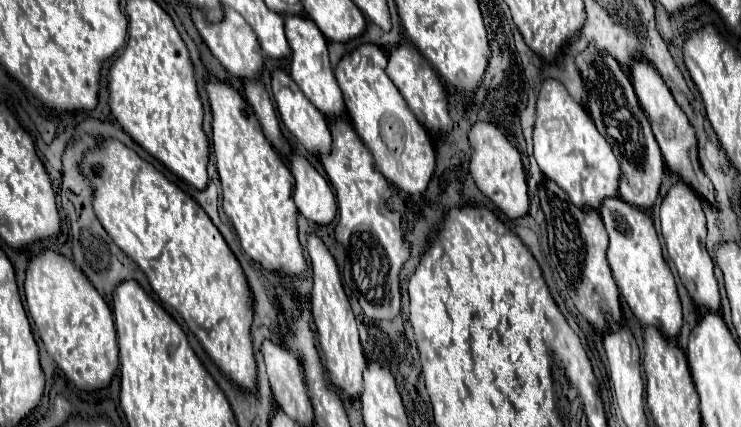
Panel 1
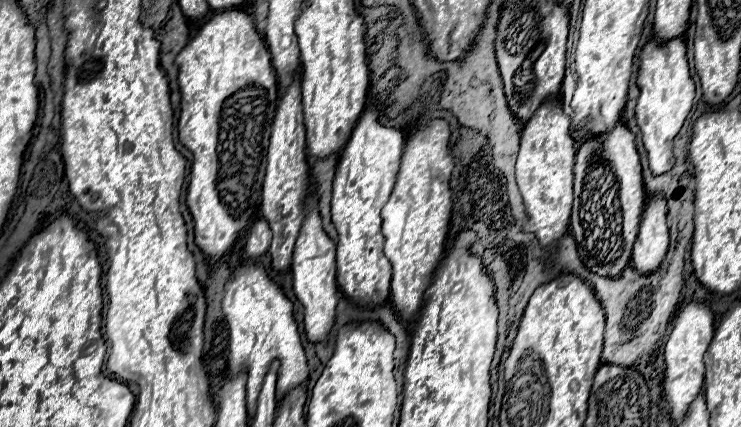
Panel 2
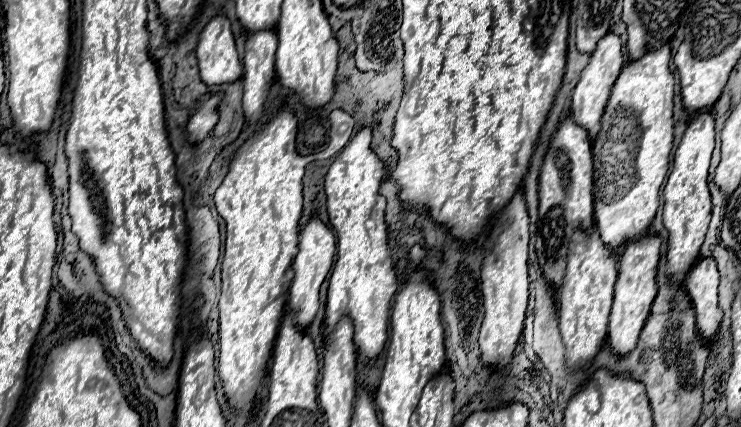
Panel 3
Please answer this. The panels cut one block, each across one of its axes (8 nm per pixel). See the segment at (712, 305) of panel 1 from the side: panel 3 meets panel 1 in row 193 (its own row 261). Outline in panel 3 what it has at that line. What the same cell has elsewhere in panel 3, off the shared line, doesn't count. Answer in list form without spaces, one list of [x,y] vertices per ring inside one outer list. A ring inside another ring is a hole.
[[[702,110],[686,128],[682,142],[674,154],[672,172],[664,186],[664,228],[670,232],[668,240],[668,276],[676,286],[682,284],[684,276],[696,262],[700,246],[704,242],[710,224],[710,192],[708,192],[708,166],[714,150],[714,116],[710,110]]]

